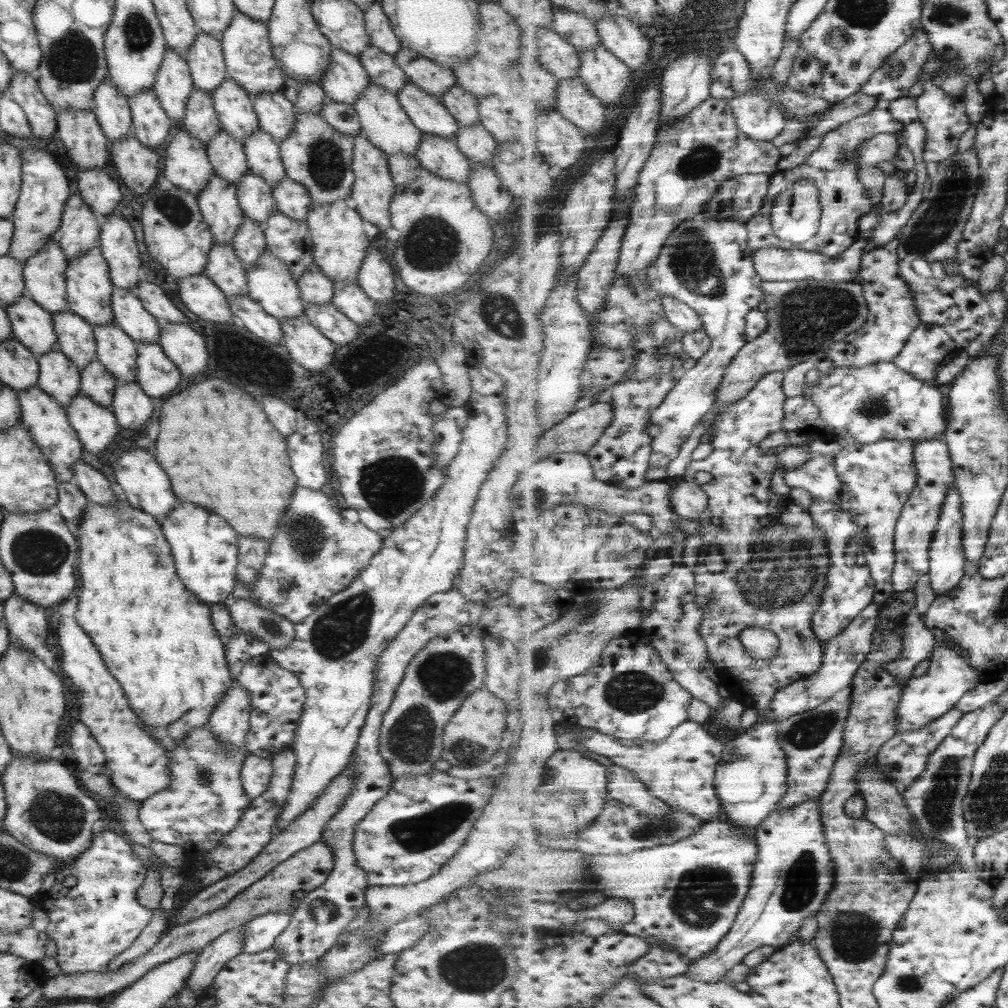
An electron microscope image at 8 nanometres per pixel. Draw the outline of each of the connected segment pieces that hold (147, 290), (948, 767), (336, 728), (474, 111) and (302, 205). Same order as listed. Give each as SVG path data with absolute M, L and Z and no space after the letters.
M140 281L135 294L142 306L161 323L182 324L186 322L184 313L170 301L160 286L152 282Z
M997 700L988 706L966 713L953 734L938 747L929 760L925 774L921 776L903 795L910 811L916 817L916 825L922 837L948 843L954 851L968 846L968 824L966 824L965 803L973 784L973 768L978 749L989 738L990 731L1003 719L1007 709Z
M470 369L468 372L474 394L470 396L470 420L462 433L462 448L445 466L444 485L434 493L433 498L415 512L404 524L394 530L378 532L383 538L382 548L370 559L366 568L358 573L348 587L331 596L310 617L296 623L295 639L286 648L274 648L269 655L278 666L297 675L307 696L298 728L295 730L293 750L297 761L290 794L284 811L278 814L275 830L276 838L284 832L300 814L308 812L318 796L326 790L335 776L345 769L349 758L357 748L360 731L366 722L374 688L376 661L378 654L384 652L388 643L408 623L414 611L433 594L453 588L453 581L463 563L464 547L467 539L467 526L473 513L480 487L488 479L489 471L505 449L507 420L504 416L504 384L500 376L488 370Z
M458 84L451 86L440 99L459 126L474 126L480 123L478 99Z
M285 176L274 184L272 189L276 208L292 220L307 220L307 212L313 206L307 188Z

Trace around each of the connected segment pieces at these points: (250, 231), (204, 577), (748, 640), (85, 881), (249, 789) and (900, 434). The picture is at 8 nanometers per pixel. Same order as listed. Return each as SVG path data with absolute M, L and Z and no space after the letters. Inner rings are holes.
M247 216L243 217L243 223L231 245L234 247L236 256L242 261L246 269L255 266L261 259L266 248L265 231L257 222Z
M182 504L173 508L166 518L160 520L163 535L171 546L176 574L195 598L208 605L224 603L236 586L238 564L238 536L236 532L212 512L194 504Z
M752 627L740 634L750 656L758 659L774 659L781 651L781 638L773 630Z
M97 830L86 853L53 873L56 884L40 894L40 904L50 920L44 931L56 943L55 958L61 972L107 972L108 964L132 945L154 913L144 908L136 896L147 876L142 858L116 832ZM67 876L76 878L76 886L64 886Z
M246 755L240 774L244 792L251 801L258 798L266 790L271 779L271 772L271 757Z
M894 361L868 365L858 369L842 369L832 366L829 374L822 377L815 386L807 383L804 396L812 398L820 410L822 418L826 419L830 428L837 434L843 448L856 443L872 444L881 440L929 440L943 439L947 432L946 406L944 394L937 384L921 380L905 369L899 368Z

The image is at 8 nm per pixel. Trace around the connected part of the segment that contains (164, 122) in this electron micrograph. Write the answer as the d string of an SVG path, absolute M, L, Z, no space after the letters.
M147 88L132 98L128 98L132 117L132 134L146 147L161 150L168 142L170 127L174 122L166 114L166 111L160 106L159 100L153 93L152 88Z

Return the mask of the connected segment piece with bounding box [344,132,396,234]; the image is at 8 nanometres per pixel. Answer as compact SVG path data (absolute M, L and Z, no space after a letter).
M359 132L353 137L353 171L355 181L353 182L352 192L345 198L344 204L358 212L363 220L377 226L383 234L384 230L391 227L390 220L390 201L395 195L395 184L389 171L389 158Z

